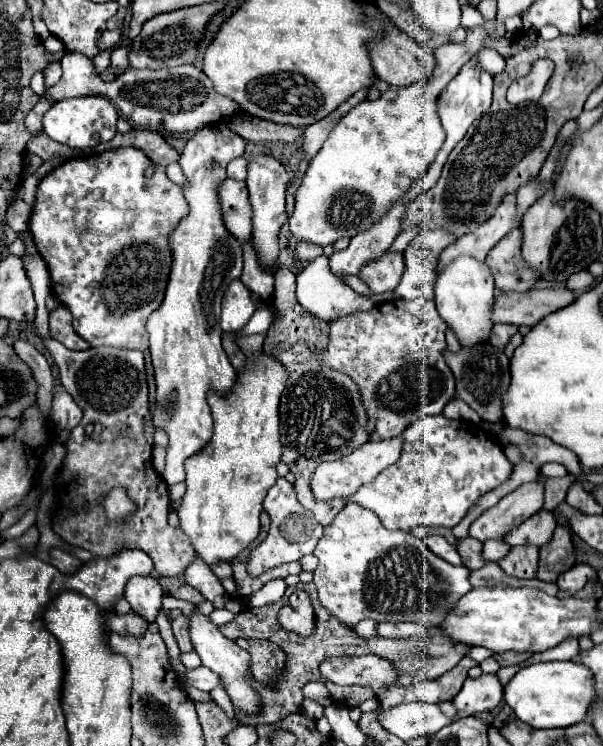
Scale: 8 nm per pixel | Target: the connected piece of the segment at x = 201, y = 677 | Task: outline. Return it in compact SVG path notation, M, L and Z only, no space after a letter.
M198 667L198 669L192 669L192 671L186 671L186 679L190 685L194 685L196 689L202 689L202 691L212 691L216 687L220 687L220 675L216 675L214 671L210 671L208 667Z

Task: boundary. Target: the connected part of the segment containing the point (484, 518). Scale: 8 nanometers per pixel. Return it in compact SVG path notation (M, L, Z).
M532 481L520 485L516 491L500 499L494 507L486 509L472 525L470 537L478 541L488 539L504 539L514 527L524 523L524 519L532 517L544 505L544 483Z

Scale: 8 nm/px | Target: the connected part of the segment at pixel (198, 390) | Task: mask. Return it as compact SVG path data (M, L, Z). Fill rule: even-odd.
M220 122L206 125L200 131L196 131L196 135L190 137L188 143L184 145L184 151L178 159L182 173L186 177L182 191L188 201L190 213L178 223L176 231L172 231L168 239L170 251L172 251L172 267L170 267L164 301L146 321L152 367L154 367L154 377L156 377L156 405L150 415L150 421L156 429L164 429L170 437L170 443L166 449L168 451L166 469L162 473L168 485L184 481L184 461L196 455L200 449L204 449L208 445L208 437L212 437L214 423L212 423L210 407L206 401L208 391L228 395L236 379L236 371L230 365L222 349L222 341L220 341L222 329L218 325L218 319L220 319L220 301L224 297L228 283L232 283L234 279L242 275L242 249L240 249L240 243L234 239L234 235L230 235L228 229L224 227L218 187L226 179L226 165L232 159L244 155L244 149L246 149L246 141L240 139L240 135L236 135L234 131L230 131L225 123Z

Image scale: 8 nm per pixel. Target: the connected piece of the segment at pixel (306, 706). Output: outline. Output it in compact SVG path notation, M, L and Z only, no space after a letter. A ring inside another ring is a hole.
M304 699L302 701L302 713L308 715L308 719L320 719L322 717L322 705L318 705L316 701L310 701L310 699Z

